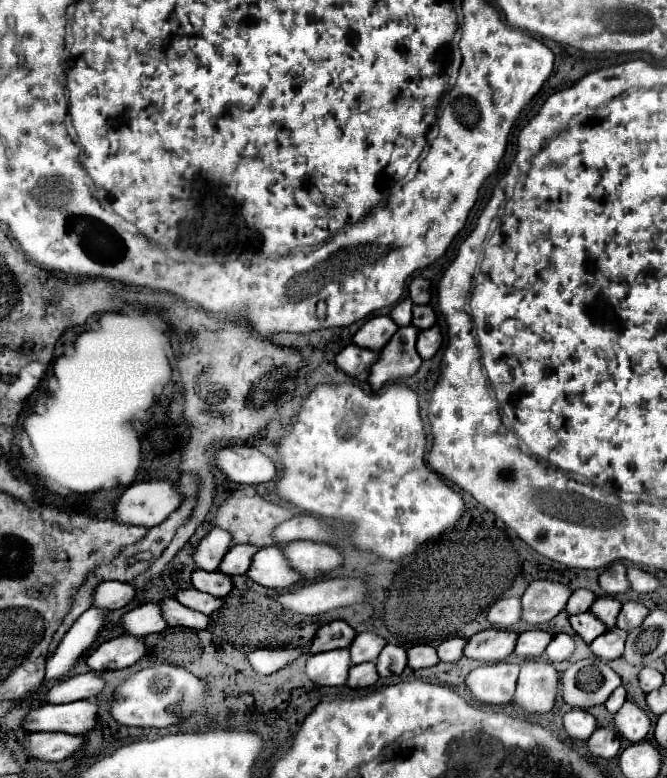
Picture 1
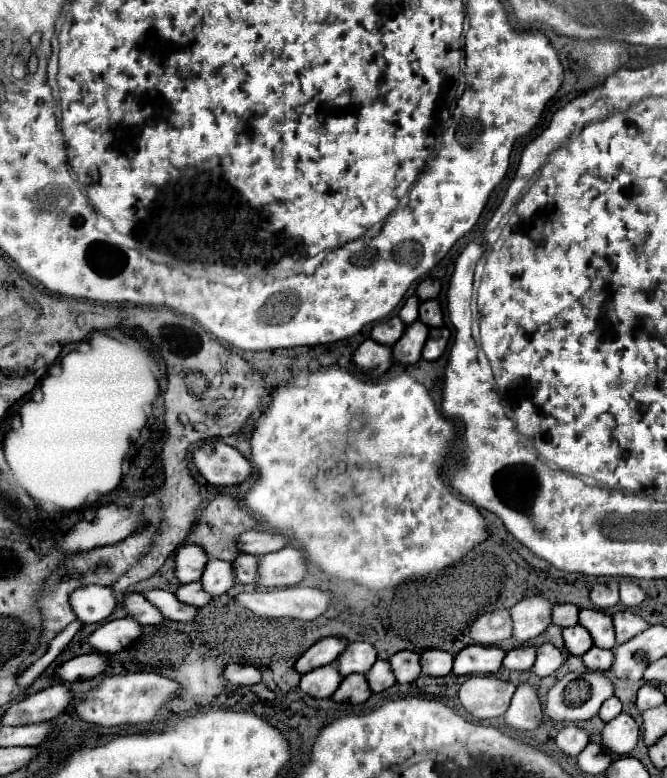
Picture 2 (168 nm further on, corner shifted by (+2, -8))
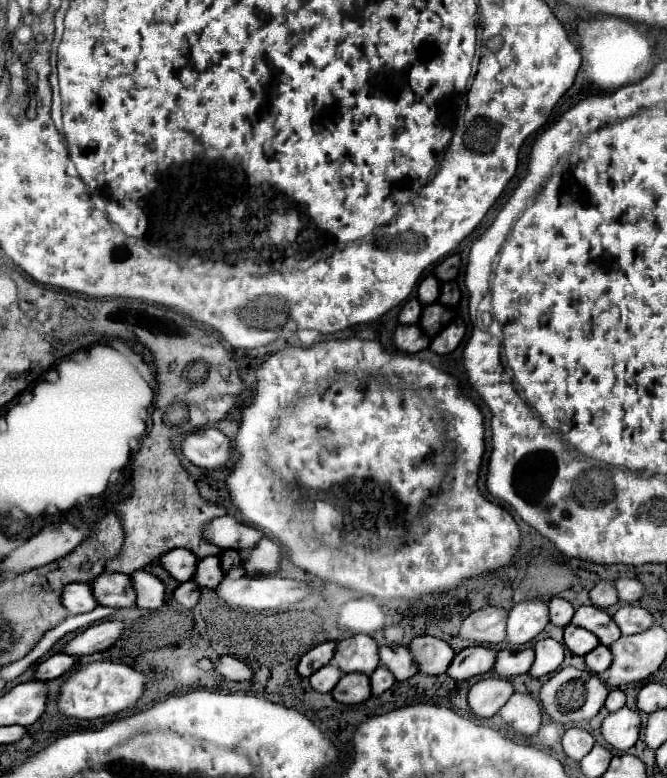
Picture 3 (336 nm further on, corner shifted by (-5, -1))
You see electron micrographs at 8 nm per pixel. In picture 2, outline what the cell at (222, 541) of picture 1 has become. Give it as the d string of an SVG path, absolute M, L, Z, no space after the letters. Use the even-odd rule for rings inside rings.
M184 545L176 553L176 577L180 583L200 581L208 563L208 553L200 545Z

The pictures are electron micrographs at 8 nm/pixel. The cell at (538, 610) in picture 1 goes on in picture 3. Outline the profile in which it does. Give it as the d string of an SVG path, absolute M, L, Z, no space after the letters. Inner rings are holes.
M533 598L515 604L507 616L507 642L521 646L531 642L549 624L547 600Z

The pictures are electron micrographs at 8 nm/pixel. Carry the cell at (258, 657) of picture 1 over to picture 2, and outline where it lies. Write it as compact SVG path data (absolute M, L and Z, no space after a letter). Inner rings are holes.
M232 663L224 669L224 675L234 685L256 685L260 681L260 669L246 663Z

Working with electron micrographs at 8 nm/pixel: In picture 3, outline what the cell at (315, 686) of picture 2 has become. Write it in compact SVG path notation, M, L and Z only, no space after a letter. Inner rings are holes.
M327 664L321 670L317 670L315 674L311 674L309 682L317 692L331 692L333 686L339 682L339 678L341 678L339 668L335 668L335 664Z

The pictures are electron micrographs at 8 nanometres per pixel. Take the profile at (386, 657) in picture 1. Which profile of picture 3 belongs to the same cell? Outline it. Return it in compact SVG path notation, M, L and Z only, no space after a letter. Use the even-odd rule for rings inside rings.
M379 666L373 674L371 674L371 694L373 696L379 696L383 694L385 690L389 690L391 686L395 684L395 678L391 676L391 672L383 666Z

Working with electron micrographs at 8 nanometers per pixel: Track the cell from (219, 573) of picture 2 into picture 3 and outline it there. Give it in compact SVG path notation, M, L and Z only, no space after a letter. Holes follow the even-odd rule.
M207 556L197 562L193 582L199 588L215 588L219 580L223 580L223 572L219 570L219 556Z

